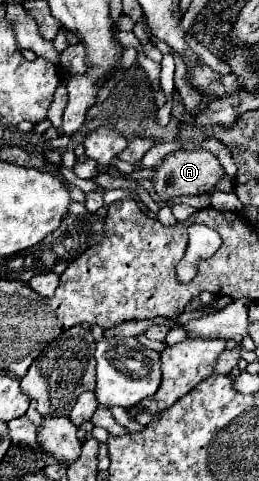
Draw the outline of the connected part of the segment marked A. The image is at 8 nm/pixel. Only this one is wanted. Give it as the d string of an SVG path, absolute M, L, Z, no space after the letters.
M193 150L193 152L171 152L165 156L165 162L161 166L157 166L157 172L155 172L155 178L153 178L153 184L155 184L155 190L161 198L169 200L173 196L181 196L181 194L189 194L189 196L195 196L195 194L205 194L209 192L221 178L225 176L225 170L219 162L219 158L209 152L209 150Z

